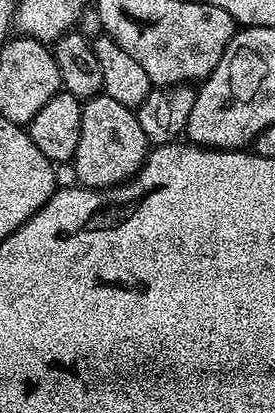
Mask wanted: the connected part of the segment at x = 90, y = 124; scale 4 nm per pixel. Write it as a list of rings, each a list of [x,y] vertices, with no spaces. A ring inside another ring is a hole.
[[[104,95],[89,98],[82,104],[81,110],[83,123],[79,147],[75,147],[71,162],[75,167],[77,185],[102,190],[133,180],[133,176],[144,165],[151,148],[147,135],[143,135],[143,127],[139,127],[136,112]]]

